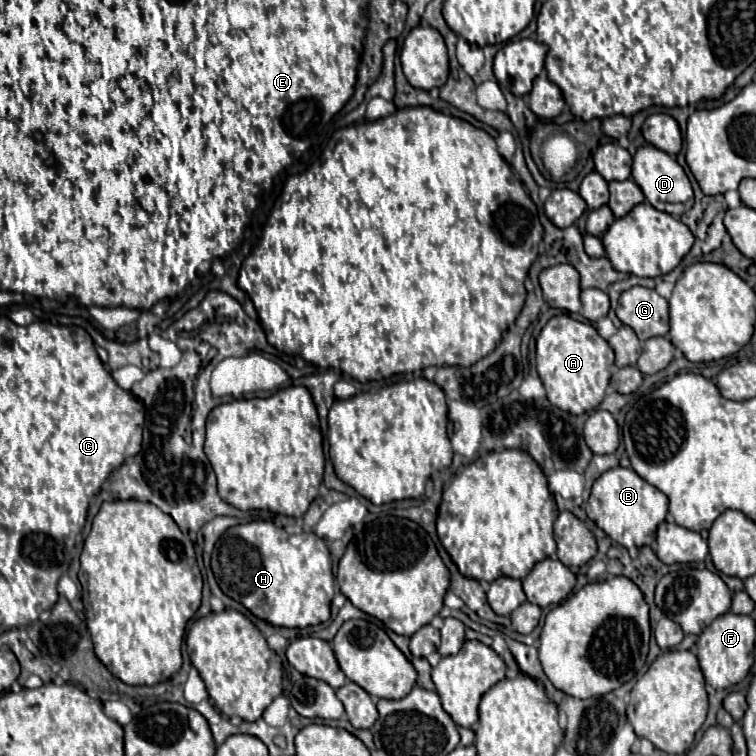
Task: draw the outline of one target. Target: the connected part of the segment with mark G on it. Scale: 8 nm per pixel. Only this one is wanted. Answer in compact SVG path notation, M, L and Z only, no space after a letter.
M634 286L622 292L616 316L636 332L640 342L668 334L668 302L656 290Z

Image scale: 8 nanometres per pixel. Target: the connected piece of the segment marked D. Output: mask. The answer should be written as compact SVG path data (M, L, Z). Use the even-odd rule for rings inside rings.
M646 144L646 146L640 146L634 154L634 166L632 166L632 180L642 188L646 200L656 208L656 210L662 210L662 212L668 212L672 214L674 218L680 218L688 206L692 204L692 186L690 186L690 180L684 172L684 168L672 158L668 156L666 152Z

